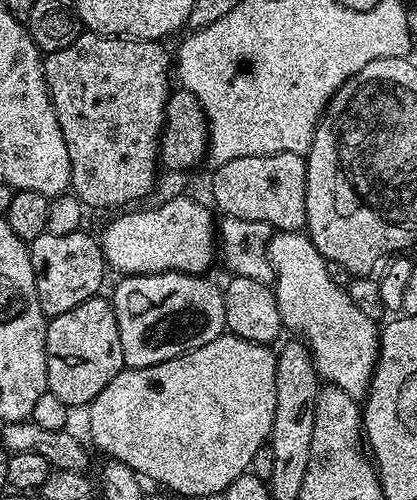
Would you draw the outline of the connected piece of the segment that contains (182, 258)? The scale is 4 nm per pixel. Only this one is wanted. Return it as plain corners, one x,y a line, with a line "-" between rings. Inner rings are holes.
181,196
178,198
170,198
164,201
161,201
159,204
161,206
156,206
153,210
142,210
140,212
136,212
134,214
128,214
132,212
126,212
126,214
117,215
116,219
113,220
112,224
105,228
104,235
99,235
98,241
100,243
100,247
102,248
102,252
104,253
104,260
105,263
109,267
112,266
114,269
117,270
117,275
120,276
127,276
130,274
165,274
166,272
170,272
171,270
178,271
179,274
198,274
203,275
205,272
208,272
208,269
212,266
212,258
213,262
214,259
217,257
218,254
218,226
217,223
214,221
212,222
212,214
210,211
207,210
206,207
203,206
200,202
195,202
194,199
188,198
189,196

